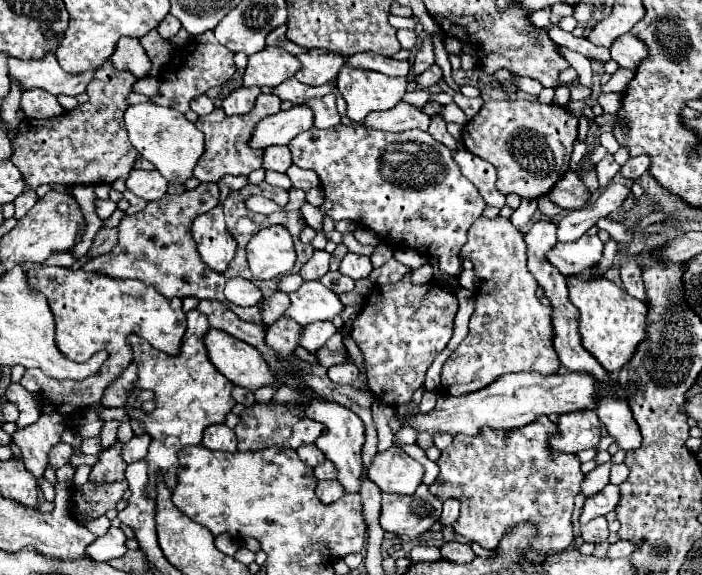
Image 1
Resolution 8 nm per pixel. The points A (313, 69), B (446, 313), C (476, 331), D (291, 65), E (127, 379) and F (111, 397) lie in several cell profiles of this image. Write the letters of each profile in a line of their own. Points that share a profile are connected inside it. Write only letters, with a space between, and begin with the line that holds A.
A
B
C
D
E F

